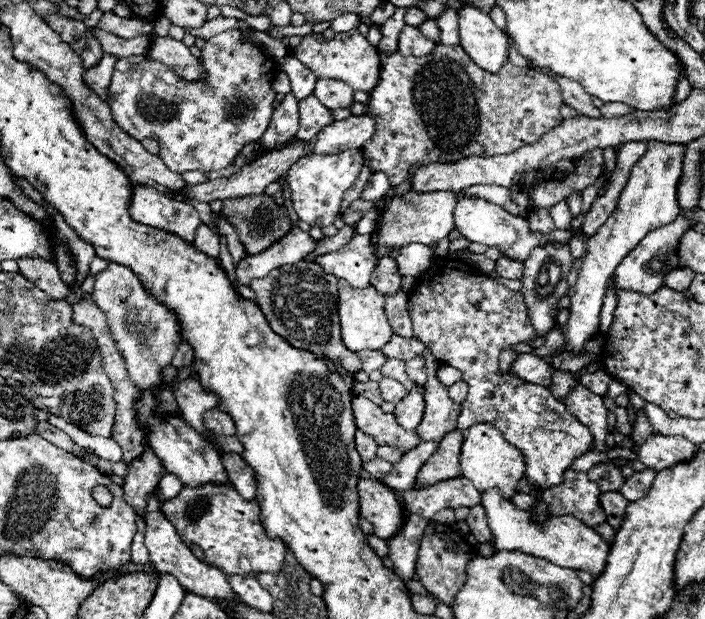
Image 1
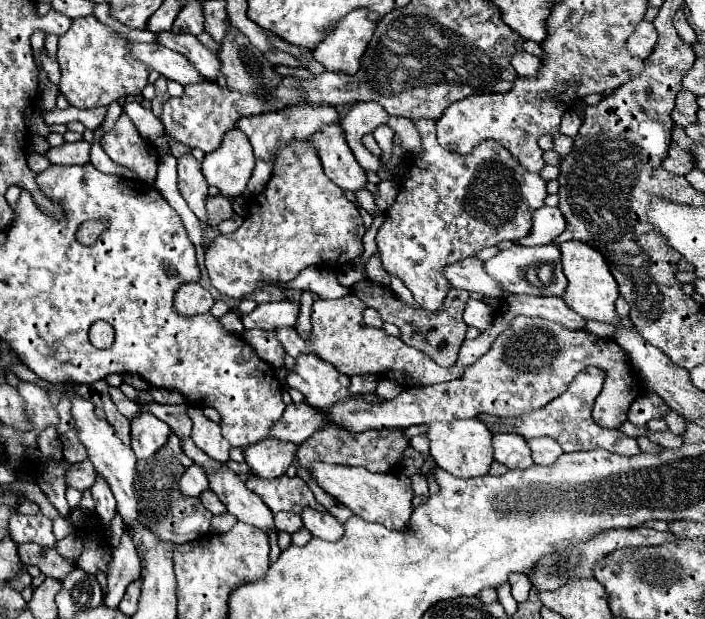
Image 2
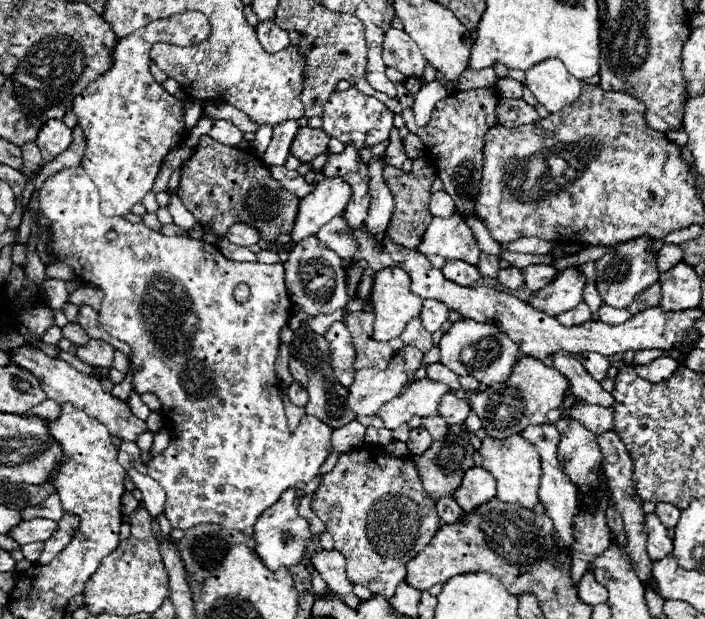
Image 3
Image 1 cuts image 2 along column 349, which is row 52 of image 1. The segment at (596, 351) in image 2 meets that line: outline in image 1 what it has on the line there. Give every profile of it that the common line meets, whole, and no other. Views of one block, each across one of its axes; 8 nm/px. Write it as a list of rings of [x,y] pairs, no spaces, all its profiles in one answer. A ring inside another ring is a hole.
[[[406,26],[398,40],[398,52],[404,56],[426,56],[434,50],[434,42],[422,36],[422,32],[414,26]]]

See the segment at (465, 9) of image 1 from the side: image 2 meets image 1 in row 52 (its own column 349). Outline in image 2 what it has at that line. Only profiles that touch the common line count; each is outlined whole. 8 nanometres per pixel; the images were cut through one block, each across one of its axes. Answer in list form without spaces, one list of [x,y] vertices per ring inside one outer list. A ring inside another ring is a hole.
[[[314,462],[310,476],[318,482],[318,486],[334,496],[338,502],[348,506],[356,516],[368,520],[368,522],[378,522],[384,524],[390,530],[408,530],[410,526],[410,516],[412,516],[412,482],[406,474],[378,474],[378,472],[368,472],[364,468],[354,468],[354,466],[334,466],[334,464],[324,464],[324,462]]]

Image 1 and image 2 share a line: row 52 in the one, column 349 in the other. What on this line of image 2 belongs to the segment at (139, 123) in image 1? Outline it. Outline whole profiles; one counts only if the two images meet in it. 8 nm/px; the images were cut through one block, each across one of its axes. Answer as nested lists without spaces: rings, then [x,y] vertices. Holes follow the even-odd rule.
[[[312,138],[290,140],[280,146],[278,154],[274,156],[274,170],[266,188],[258,196],[248,198],[248,216],[244,218],[242,226],[232,234],[218,236],[206,250],[206,268],[212,286],[216,286],[225,296],[243,299],[258,288],[258,282],[278,280],[286,284],[306,266],[340,270],[362,254],[362,240],[358,238],[360,226],[362,216],[358,208],[344,198],[344,192],[324,174],[318,152],[312,148]]]

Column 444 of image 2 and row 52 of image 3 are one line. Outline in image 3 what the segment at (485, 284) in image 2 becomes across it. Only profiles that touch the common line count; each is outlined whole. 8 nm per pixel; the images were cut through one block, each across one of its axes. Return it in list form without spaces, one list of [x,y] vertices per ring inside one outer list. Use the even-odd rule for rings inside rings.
[[[272,20],[260,22],[260,24],[256,26],[256,36],[258,36],[262,48],[264,48],[266,52],[270,52],[270,54],[280,52],[280,50],[284,50],[284,48],[290,44],[288,32],[282,30],[282,28],[278,28]]]

